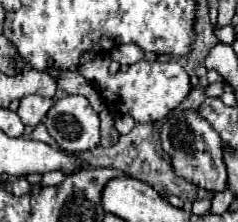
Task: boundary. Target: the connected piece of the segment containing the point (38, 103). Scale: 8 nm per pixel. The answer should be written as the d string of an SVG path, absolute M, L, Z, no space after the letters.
M27 95L21 99L21 105L17 109L17 115L25 125L39 125L41 119L47 115L51 109L53 101L49 97L39 97L39 95Z

